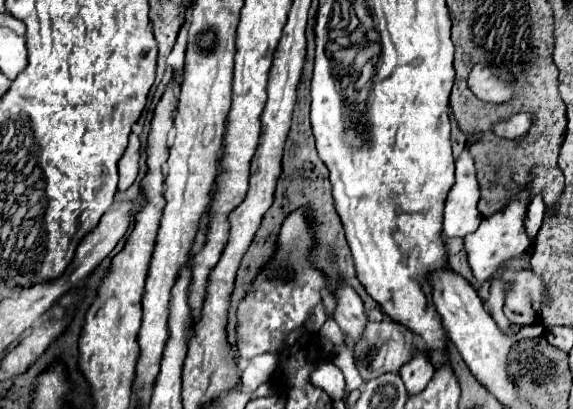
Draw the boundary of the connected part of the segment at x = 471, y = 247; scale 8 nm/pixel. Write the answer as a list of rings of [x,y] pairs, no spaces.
[[[514,201],[514,203],[510,203],[508,211],[500,211],[496,215],[492,215],[492,217],[482,219],[480,227],[474,233],[468,233],[464,237],[466,257],[468,257],[470,269],[472,269],[472,273],[474,273],[474,277],[476,277],[478,283],[490,281],[500,271],[500,265],[504,261],[508,261],[512,257],[518,257],[518,255],[522,255],[528,249],[530,241],[526,237],[524,223],[522,223],[524,211],[526,211],[526,203]]]

